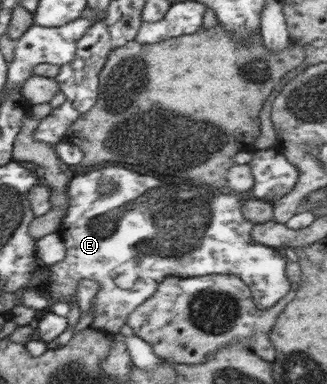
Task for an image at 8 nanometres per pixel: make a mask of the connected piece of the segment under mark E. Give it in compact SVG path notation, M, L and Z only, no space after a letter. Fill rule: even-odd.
M101 168L91 170L83 175L73 176L67 187L69 194L69 210L64 214L59 233L65 243L66 255L61 262L46 267L49 273L49 283L44 289L49 302L57 300L75 301L81 280L93 280L99 283L99 289L91 301L93 323L90 327L107 331L109 334L121 332L127 317L137 306L155 290L159 283L169 276L179 278L205 277L205 274L228 274L238 276L251 289L255 305L259 309L269 308L291 290L291 280L288 278L287 263L281 250L255 244L250 238L251 223L241 211L241 206L247 200L247 193L219 191L205 186L175 186L173 190L155 188L161 182L147 174L137 174L127 168ZM99 184L115 184L115 192L107 195L99 193Z

